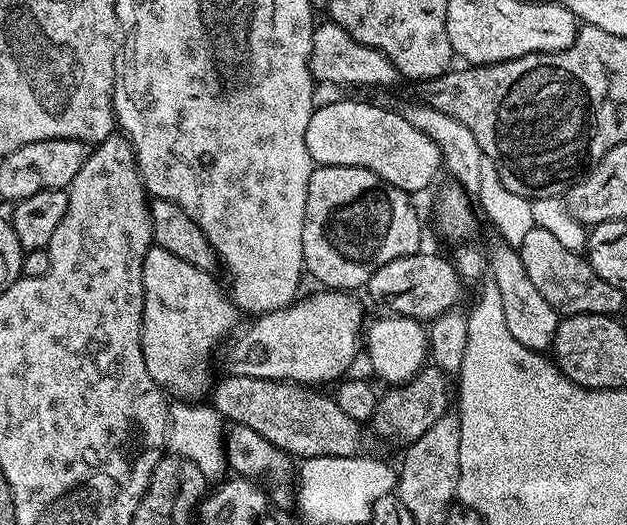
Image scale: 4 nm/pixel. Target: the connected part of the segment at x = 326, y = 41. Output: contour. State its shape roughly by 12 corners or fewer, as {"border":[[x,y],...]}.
{"border":[[337,23],[313,29],[318,84],[389,87],[397,67]]}

